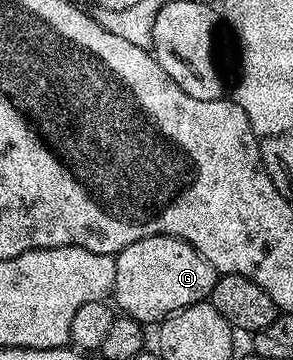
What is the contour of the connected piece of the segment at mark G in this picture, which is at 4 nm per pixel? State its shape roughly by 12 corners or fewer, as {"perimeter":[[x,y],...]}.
{"perimeter":[[167,235],[118,252],[117,310],[157,325],[220,276]]}

